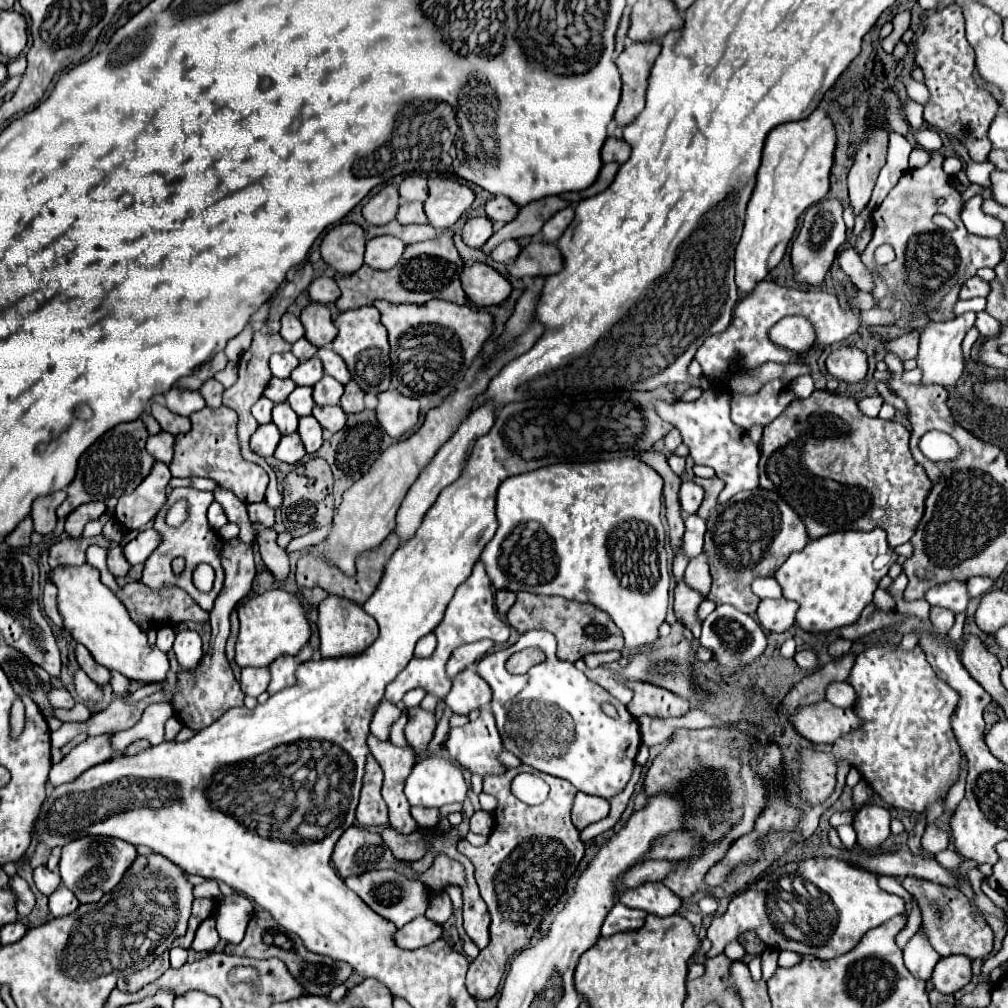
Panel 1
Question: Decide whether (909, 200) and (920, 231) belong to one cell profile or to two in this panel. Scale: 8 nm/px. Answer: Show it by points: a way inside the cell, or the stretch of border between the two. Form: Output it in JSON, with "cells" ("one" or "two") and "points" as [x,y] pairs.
{"cells":"one","points":[[919,215]]}

